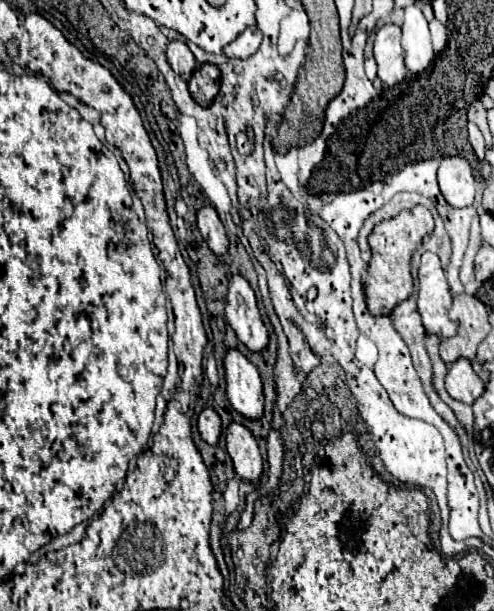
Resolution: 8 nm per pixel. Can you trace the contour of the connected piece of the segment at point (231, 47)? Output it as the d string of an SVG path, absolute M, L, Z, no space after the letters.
M257 26L245 28L233 42L229 42L229 44L223 48L223 52L225 52L225 56L229 56L229 58L247 58L247 56L251 56L251 54L259 48L261 38L263 38L263 36L261 36L261 32L259 32Z

